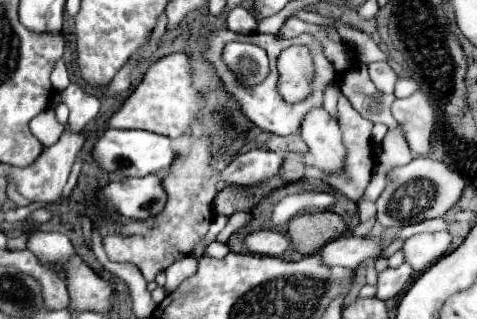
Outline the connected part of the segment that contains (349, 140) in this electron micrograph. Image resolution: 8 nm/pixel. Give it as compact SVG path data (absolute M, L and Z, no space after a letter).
M340 95L338 99L338 123L342 127L342 139L344 139L344 147L346 147L346 159L340 171L336 173L328 173L322 175L322 179L336 191L340 191L344 197L358 201L366 189L366 185L370 183L372 177L372 169L374 169L374 149L372 149L372 139L370 139L370 131L372 131L372 123L368 119L362 119L362 115L348 103L348 99L344 95Z

